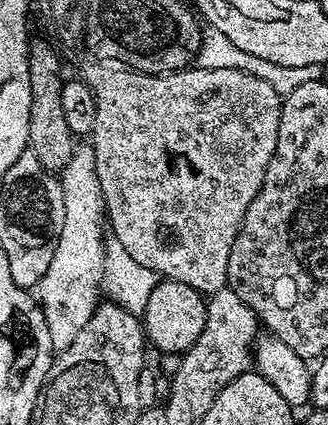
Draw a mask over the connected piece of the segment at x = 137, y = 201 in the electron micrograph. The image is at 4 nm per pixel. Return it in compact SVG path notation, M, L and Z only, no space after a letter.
M89 60L85 66L83 80L95 96L95 124L91 135L93 166L97 170L101 195L105 201L108 229L111 234L113 229L118 244L125 249L124 257L135 260L135 264L143 264L143 268L151 268L151 272L155 272L162 279L190 285L204 296L226 289L227 260L231 256L231 244L235 244L235 236L251 200L255 200L259 188L263 188L263 176L267 176L267 164L271 164L271 156L279 140L282 95L259 76L251 76L235 68L212 70L198 65L175 70L172 74L142 74L139 70L130 70L128 66L110 64L104 60Z

